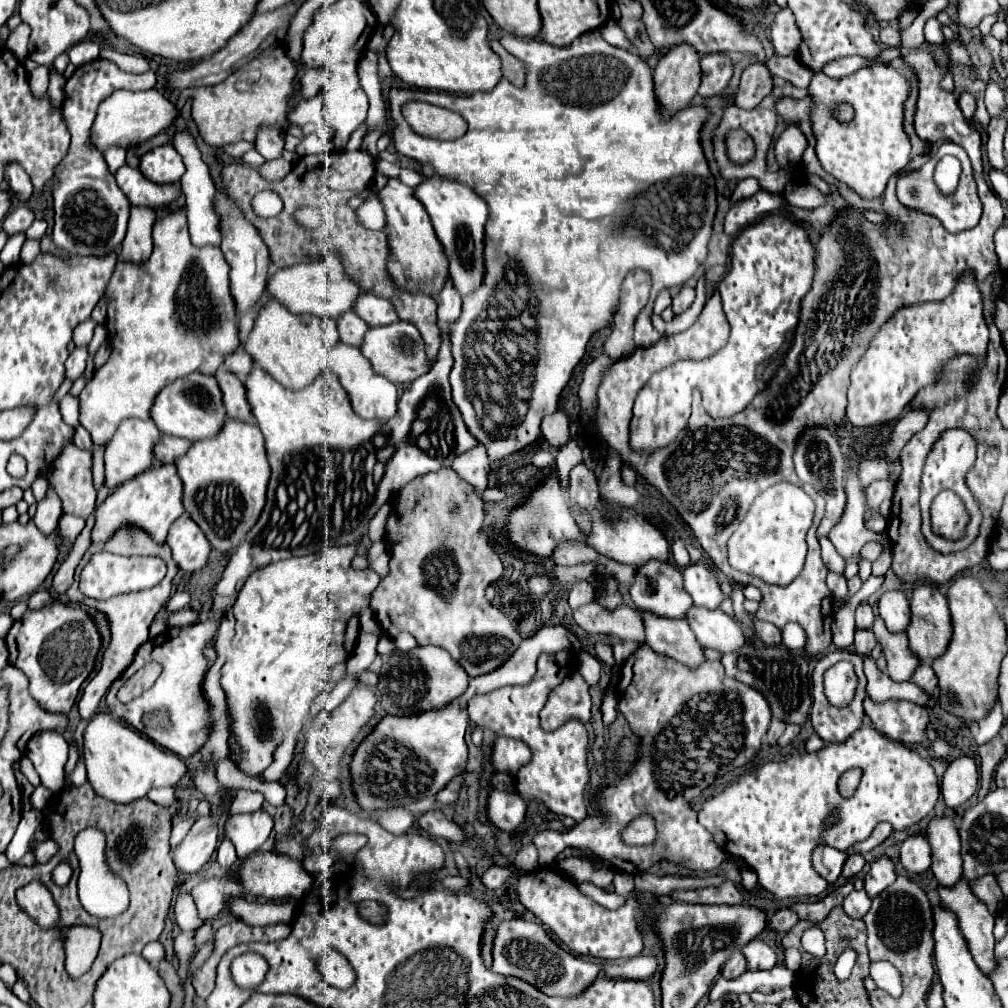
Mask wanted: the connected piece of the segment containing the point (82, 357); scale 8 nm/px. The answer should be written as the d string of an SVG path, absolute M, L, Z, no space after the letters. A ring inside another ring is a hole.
M87 346L75 348L75 350L69 354L67 362L65 362L65 368L67 368L67 378L77 380L77 378L85 372L87 358L89 358L89 350L87 350Z

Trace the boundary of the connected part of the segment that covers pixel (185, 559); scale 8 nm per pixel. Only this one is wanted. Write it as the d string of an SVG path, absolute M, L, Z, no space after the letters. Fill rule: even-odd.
M187 512L171 524L167 544L173 550L173 560L183 572L193 574L205 568L211 544L207 542L201 528L187 516Z

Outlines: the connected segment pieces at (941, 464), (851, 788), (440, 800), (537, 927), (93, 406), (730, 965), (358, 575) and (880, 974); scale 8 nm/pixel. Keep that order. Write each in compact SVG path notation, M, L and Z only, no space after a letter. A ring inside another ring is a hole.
M949 429L943 432L943 436L937 440L937 444L933 446L927 462L925 462L925 470L923 470L923 478L921 478L921 514L923 514L923 536L925 542L941 552L941 554L949 554L949 552L961 552L965 550L979 534L979 526L981 526L981 510L979 504L975 500L975 496L971 496L967 484L965 484L965 474L973 468L976 460L976 441L963 429ZM939 490L953 490L957 496L961 496L961 500L967 504L967 510L971 514L971 522L967 526L967 536L963 540L957 542L949 542L949 540L941 540L939 536L935 536L931 532L931 524L929 524L929 506L933 502L933 498L939 494Z
M851 768L847 770L845 774L841 774L839 778L839 794L845 798L850 798L859 786L859 780L861 780L861 770L859 768Z
M451 780L439 794L436 795L438 805L446 805L458 799L461 784L457 780Z
M521 918L501 922L497 926L495 940L493 940L491 970L497 974L503 974L503 976L521 978L521 980L533 984L535 988L539 988L541 992L545 992L547 996L561 996L561 998L571 998L571 996L581 994L585 988L589 988L593 984L593 980L599 974L597 964L585 962L585 960L565 952L549 938L549 934L545 932L545 928L541 924L527 922Z
M185 208L177 210L153 226L153 254L143 264L117 264L107 286L109 308L107 328L111 340L111 356L105 366L95 370L91 382L81 392L81 424L91 432L95 444L107 444L117 426L125 418L149 418L153 400L161 388L191 372L215 374L225 356L235 352L239 342L237 310L229 292L229 264L221 248L197 248L189 240Z
M735 952L735 954L725 962L725 966L723 966L723 978L727 978L727 980L737 978L737 976L741 976L741 972L745 972L745 970L747 970L747 960L745 960L745 956L743 956L741 952Z
M329 546L329 548L321 548L319 552L315 554L309 554L309 556L301 556L301 558L287 558L287 560L279 560L279 562L273 562L273 564L267 564L265 568L259 568L255 570L245 586L241 588L237 600L235 600L235 636L231 640L231 654L225 662L225 666L221 668L221 688L225 692L225 700L227 700L227 714L231 718L231 736L229 736L229 748L231 748L231 760L237 764L237 768L249 776L249 778L255 778L255 776L261 776L267 766L273 762L273 752L277 750L277 746L281 744L285 732L287 732L287 724L303 725L300 720L300 715L309 714L311 705L314 699L321 694L325 689L330 691L328 682L330 682L331 668L335 664L341 664L345 662L353 648L355 648L355 642L357 642L357 634L359 634L359 616L365 608L369 608L369 600L371 600L371 594L373 590L377 588L377 584L381 582L381 578L373 572L373 570L355 570L351 568L351 558L355 556L355 550L357 546ZM269 714L273 718L273 724L271 726L265 726L263 724L263 716ZM259 728L265 728L267 732L263 734Z
M881 960L881 962L871 962L871 978L875 980L875 984L879 988L883 988L885 992L889 992L893 998L901 996L901 974L897 972L897 968L893 968L893 964Z

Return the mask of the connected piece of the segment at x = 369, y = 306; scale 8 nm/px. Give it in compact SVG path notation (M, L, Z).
M363 292L353 308L369 326L381 326L381 324L391 324L393 320L399 320L395 314L395 308L389 300L383 300L379 296L373 296L369 292Z

